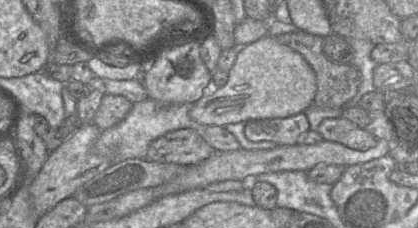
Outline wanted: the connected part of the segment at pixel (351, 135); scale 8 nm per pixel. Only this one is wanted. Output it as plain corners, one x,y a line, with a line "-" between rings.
345,118
324,119
318,126
317,132
324,140
338,142
357,150
367,150
377,144
377,139

